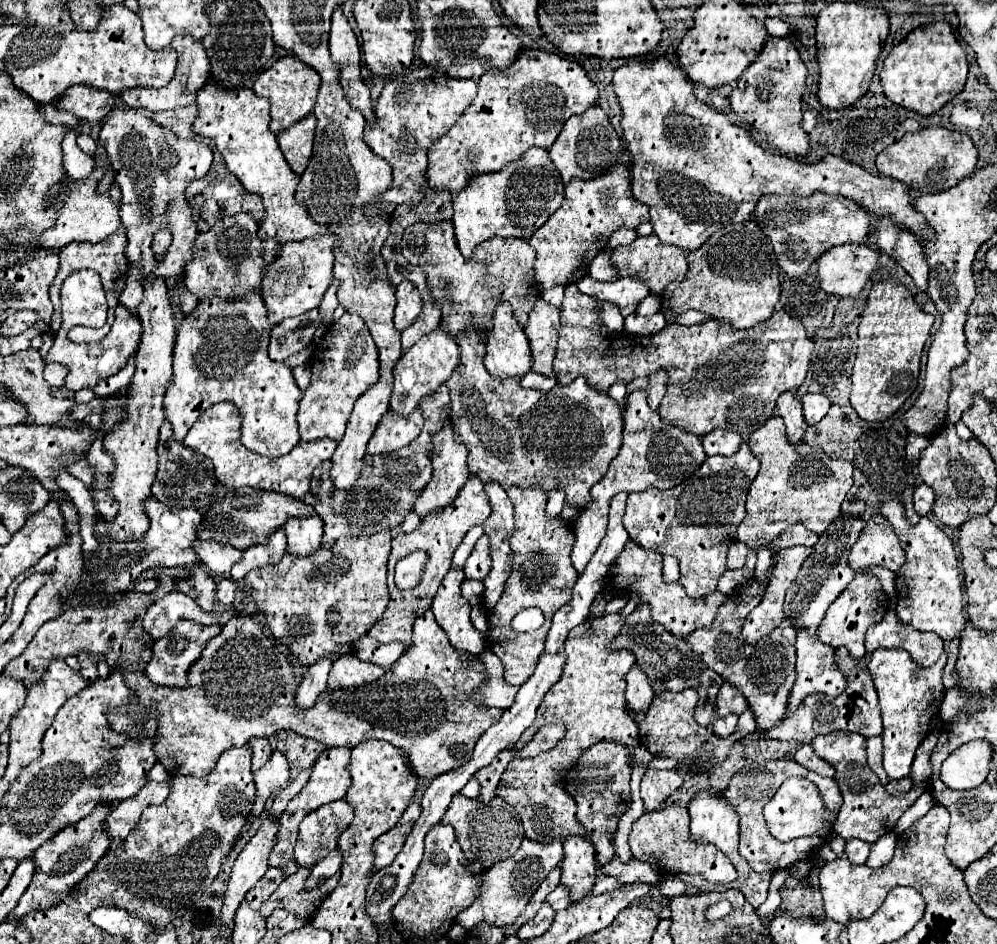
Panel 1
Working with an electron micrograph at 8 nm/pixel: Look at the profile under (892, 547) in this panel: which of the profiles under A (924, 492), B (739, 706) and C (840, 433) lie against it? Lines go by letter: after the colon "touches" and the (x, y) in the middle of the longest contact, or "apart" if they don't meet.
A: apart
B: apart
C: touches (875, 521)

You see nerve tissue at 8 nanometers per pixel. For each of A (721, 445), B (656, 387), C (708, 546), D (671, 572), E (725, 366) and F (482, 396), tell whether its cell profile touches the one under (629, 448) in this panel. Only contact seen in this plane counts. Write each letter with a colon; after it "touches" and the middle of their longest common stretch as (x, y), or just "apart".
A: touches (703, 447)
B: touches (646, 397)
C: touches (671, 487)
D: apart
E: touches (676, 426)
F: touches (609, 463)

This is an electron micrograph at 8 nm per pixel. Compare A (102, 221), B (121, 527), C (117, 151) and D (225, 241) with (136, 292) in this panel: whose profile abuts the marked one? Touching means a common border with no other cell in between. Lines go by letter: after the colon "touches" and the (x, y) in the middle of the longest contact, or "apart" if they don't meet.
A: apart
B: touches (142, 297)
C: touches (137, 268)
D: apart

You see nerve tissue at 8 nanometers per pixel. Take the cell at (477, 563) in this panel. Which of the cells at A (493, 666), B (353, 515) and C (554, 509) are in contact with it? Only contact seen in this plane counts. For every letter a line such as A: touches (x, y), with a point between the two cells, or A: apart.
A: apart
B: apart
C: apart

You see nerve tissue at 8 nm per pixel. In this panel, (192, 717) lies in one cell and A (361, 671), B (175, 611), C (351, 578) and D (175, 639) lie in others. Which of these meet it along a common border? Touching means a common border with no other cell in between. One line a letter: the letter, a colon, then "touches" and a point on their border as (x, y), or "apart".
A: touches (358, 686)
B: touches (229, 619)
C: touches (278, 644)
D: touches (188, 670)

